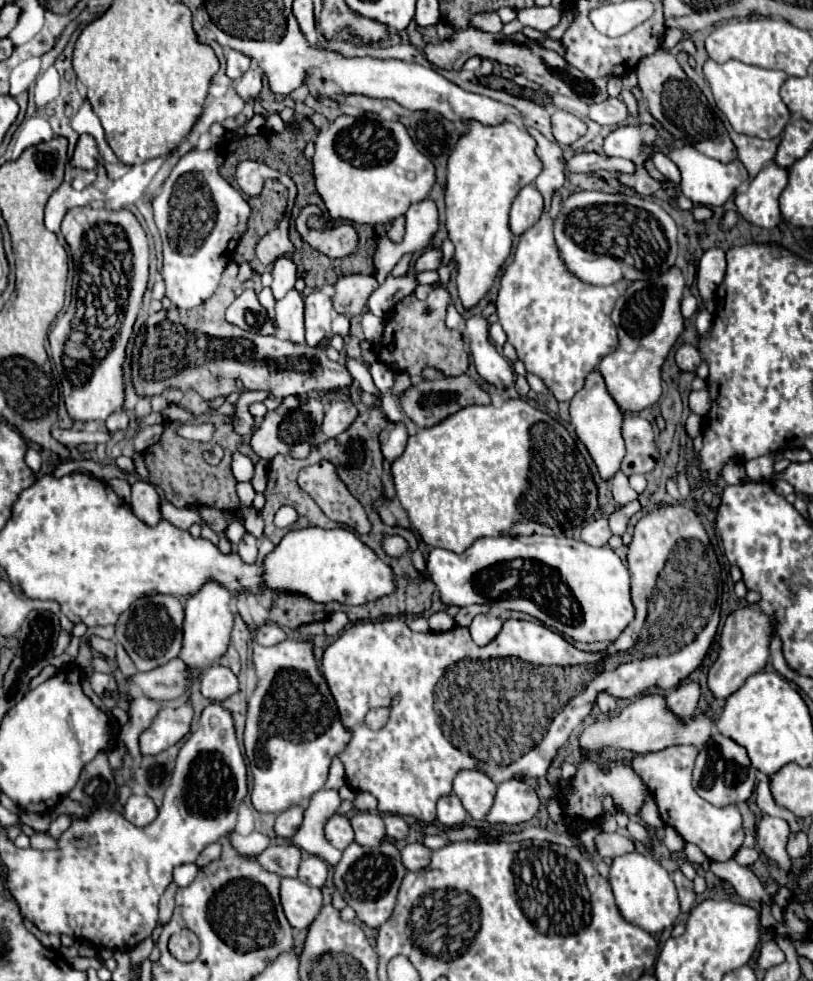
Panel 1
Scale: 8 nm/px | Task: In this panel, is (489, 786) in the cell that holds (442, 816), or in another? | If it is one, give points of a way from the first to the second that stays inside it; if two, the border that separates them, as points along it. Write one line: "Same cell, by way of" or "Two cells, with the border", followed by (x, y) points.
Two cells, with the border (452, 793), (455, 793), (459, 797), (459, 800), (461, 800), (461, 802), (463, 803), (465, 810), (467, 810), (468, 812), (469, 818)

